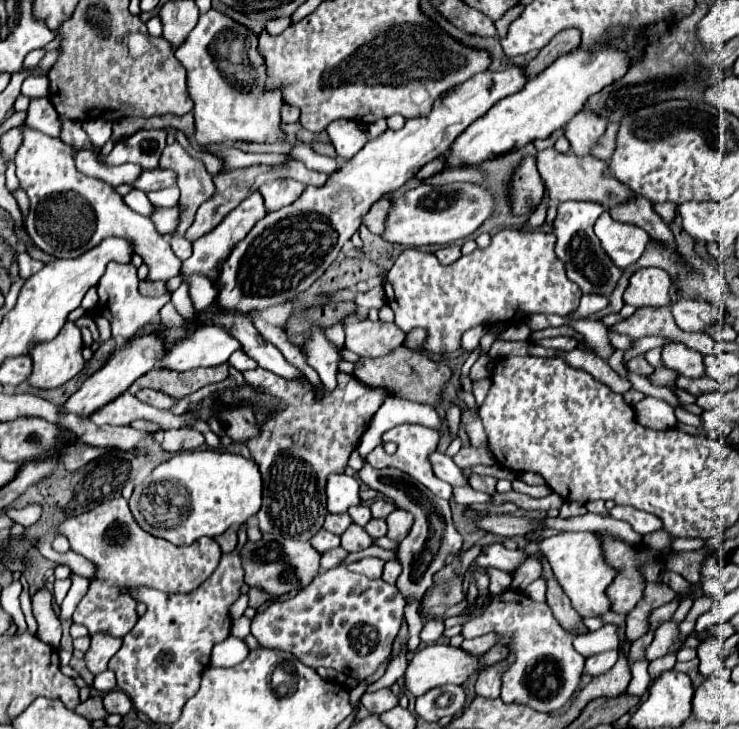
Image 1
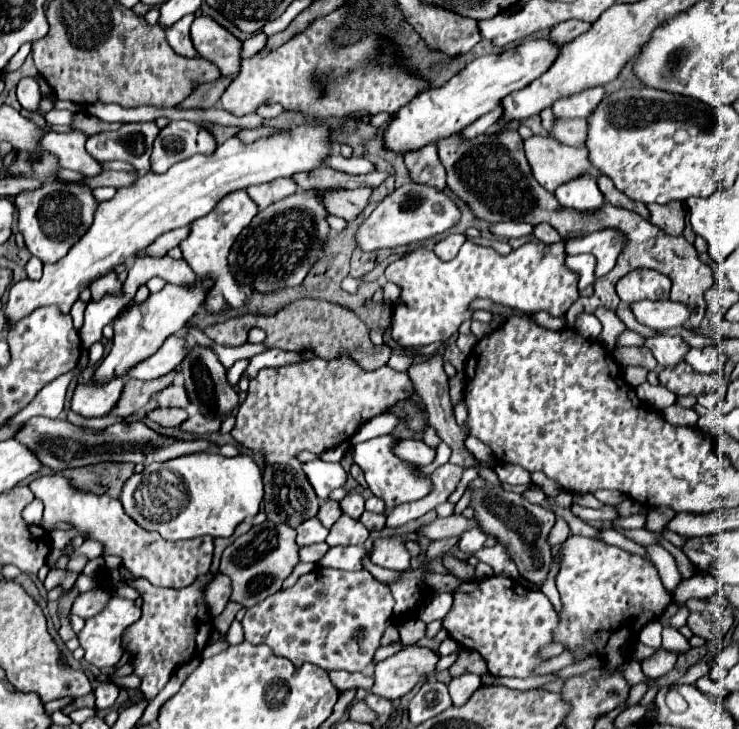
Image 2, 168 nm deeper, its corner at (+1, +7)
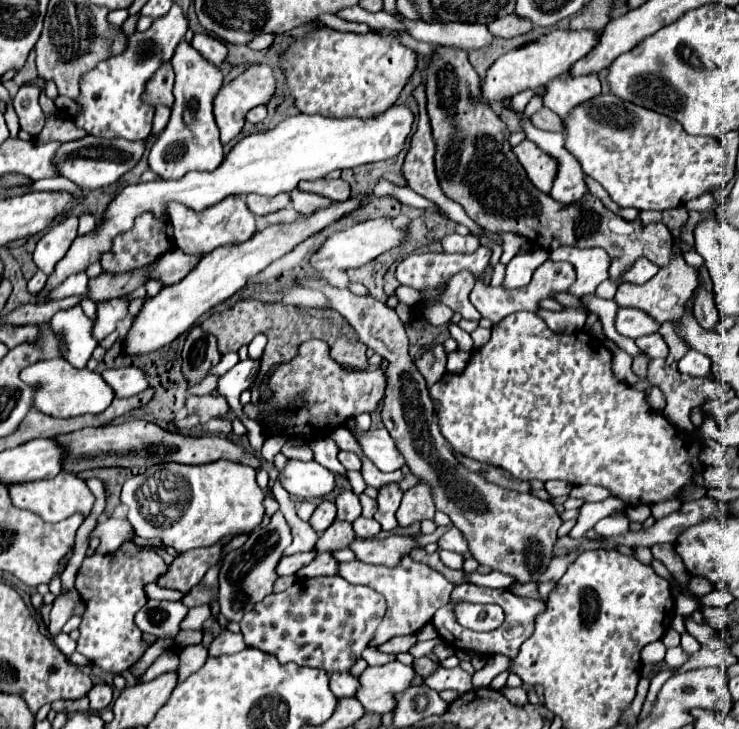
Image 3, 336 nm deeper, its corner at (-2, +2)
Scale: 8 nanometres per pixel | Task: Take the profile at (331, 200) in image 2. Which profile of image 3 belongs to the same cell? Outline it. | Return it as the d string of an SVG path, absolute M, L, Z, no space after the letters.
M294 189L290 197L292 197L292 207L304 215L312 215L314 209L324 209L328 203L336 203L328 201L328 197L320 197L316 193L304 193L300 189Z

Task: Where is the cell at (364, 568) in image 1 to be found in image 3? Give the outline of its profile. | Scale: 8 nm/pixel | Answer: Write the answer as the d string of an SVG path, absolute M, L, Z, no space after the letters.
M318 553L320 557L316 557L310 565L302 567L296 575L298 577L320 577L320 575L338 575L336 573L336 565L340 565L332 553Z

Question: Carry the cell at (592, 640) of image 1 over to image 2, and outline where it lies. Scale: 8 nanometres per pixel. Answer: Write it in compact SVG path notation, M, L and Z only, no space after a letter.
M551 643L544 646L542 649L540 649L538 656L543 660L548 660L550 658L553 658L555 656L562 654L564 651L565 651L565 648L563 645Z

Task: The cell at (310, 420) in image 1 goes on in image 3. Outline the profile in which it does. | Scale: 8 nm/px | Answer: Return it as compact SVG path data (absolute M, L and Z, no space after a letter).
M312 339L312 341L306 341L304 345L300 345L296 359L292 359L290 363L282 363L272 373L272 377L268 381L268 389L272 393L272 401L264 401L264 405L260 405L258 401L250 401L248 405L244 405L244 415L258 421L260 425L266 425L266 431L270 435L284 435L288 439L302 439L308 443L312 439L330 437L336 427L342 427L344 421L348 421L348 417L356 417L364 411L374 413L378 409L380 401L384 399L386 377L384 377L382 369L374 369L374 371L346 369L346 365L340 365L338 361L332 359L326 341Z

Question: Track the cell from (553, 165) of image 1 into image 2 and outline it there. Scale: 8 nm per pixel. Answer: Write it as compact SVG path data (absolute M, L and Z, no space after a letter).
M531 136L523 142L523 148L533 176L549 192L555 192L565 180L581 176L581 172L589 172L593 178L599 176L593 164L589 164L585 148L565 146L551 136Z

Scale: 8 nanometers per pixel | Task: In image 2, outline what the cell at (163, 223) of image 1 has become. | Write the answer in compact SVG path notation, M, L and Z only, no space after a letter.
M327 122L299 124L289 126L289 130L277 130L275 134L251 144L243 144L237 136L233 136L221 144L213 156L197 154L177 162L165 174L147 172L139 176L131 186L119 188L111 200L97 206L89 232L71 246L65 258L55 264L45 264L41 280L27 278L11 286L9 302L3 308L9 318L9 328L35 308L47 304L59 304L61 312L67 314L79 298L79 292L85 290L89 282L123 264L125 258L133 256L133 252L147 248L157 236L161 236L161 232L189 226L193 220L209 214L217 200L229 192L321 168L327 156L333 154L333 142L331 126Z

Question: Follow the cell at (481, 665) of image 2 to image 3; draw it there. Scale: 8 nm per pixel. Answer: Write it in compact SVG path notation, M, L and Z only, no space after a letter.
M428 657L417 658L413 662L416 673L420 676L428 676L432 674L439 664L434 663Z

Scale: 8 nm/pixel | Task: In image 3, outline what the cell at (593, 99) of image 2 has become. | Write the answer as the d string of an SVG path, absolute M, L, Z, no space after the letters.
M596 75L556 77L546 85L544 107L552 109L560 117L568 117L568 113L576 109L576 105L582 105L584 101L590 101L600 93L602 87Z

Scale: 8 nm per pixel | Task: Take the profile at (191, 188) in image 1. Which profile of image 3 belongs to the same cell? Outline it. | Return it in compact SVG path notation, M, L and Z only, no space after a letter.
M186 39L176 47L172 65L176 73L176 101L172 107L172 117L148 153L150 169L162 179L180 179L188 171L214 171L224 159L220 131L212 117L212 101L220 91L222 73L216 65L206 61Z

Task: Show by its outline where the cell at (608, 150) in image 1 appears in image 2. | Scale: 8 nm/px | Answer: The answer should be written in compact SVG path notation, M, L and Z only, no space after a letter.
M555 118L553 128L551 128L551 136L555 140L559 140L561 144L583 146L583 142L585 142L585 124L587 124L587 120L583 120L583 118L573 118L573 120Z

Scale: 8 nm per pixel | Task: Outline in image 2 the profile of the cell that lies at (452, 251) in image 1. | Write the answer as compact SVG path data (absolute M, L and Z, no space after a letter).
M449 234L447 238L437 240L433 252L441 258L441 260L453 260L459 252L459 248L465 244L465 234Z

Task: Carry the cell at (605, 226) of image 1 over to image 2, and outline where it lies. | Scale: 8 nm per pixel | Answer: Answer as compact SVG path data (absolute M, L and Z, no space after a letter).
M601 230L579 240L565 240L565 254L581 254L581 252L593 254L597 260L595 278L599 278L613 268L623 246L625 236L621 236L617 230Z

